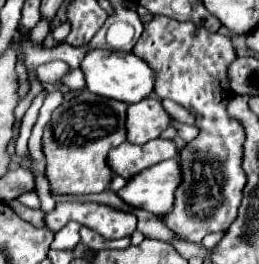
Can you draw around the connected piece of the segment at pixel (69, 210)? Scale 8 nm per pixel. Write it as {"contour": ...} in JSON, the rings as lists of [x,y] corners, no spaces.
{"contour":[[[59,203],[45,217],[47,229],[51,231],[63,229],[69,221],[77,221],[93,229],[105,239],[131,237],[137,225],[135,215],[107,207],[107,205],[99,205],[99,203]]]}

